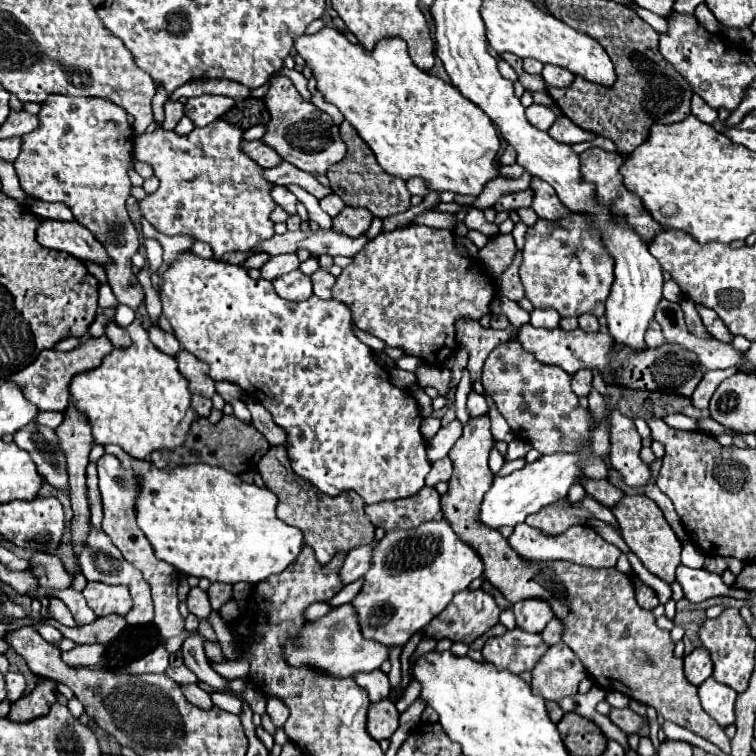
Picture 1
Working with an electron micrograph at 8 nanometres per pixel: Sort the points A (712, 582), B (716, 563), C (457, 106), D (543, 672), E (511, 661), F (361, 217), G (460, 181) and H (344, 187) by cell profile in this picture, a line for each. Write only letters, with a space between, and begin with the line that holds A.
A
B
C G
D
E
F
H

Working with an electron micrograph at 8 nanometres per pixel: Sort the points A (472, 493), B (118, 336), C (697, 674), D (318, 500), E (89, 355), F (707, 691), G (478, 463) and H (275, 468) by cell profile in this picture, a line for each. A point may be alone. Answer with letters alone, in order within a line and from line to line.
A G
B
C
D H
E
F

